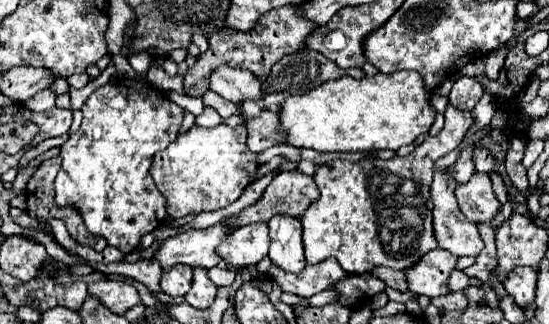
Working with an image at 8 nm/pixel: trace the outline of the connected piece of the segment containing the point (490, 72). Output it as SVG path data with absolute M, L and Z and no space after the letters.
M506 44L493 50L488 56L484 56L483 60L486 62L486 75L491 80L496 80L499 76L500 70L504 66L505 58L508 50L506 50Z

